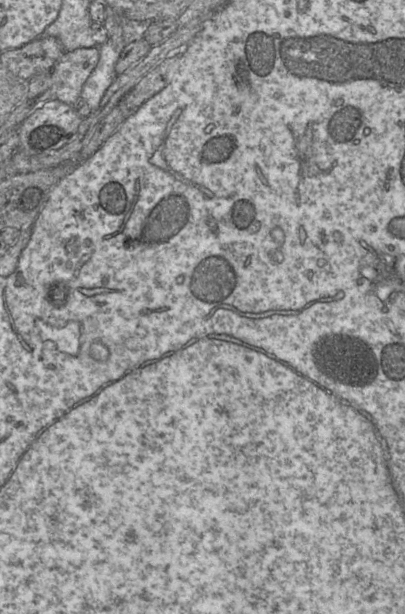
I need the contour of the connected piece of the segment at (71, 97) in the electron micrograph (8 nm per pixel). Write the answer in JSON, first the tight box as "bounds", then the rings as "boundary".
{"bounds":[51,47,98,105],"boundary":[[[98,47],[64,52],[51,70],[53,99],[74,105],[79,100],[83,85],[98,61]]]}

